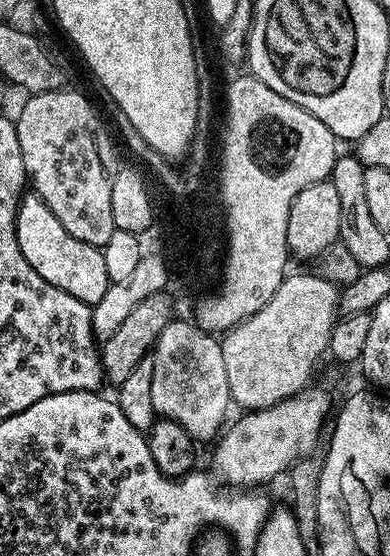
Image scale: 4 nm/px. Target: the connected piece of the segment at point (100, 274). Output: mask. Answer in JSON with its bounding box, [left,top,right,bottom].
[16,193,109,305]

